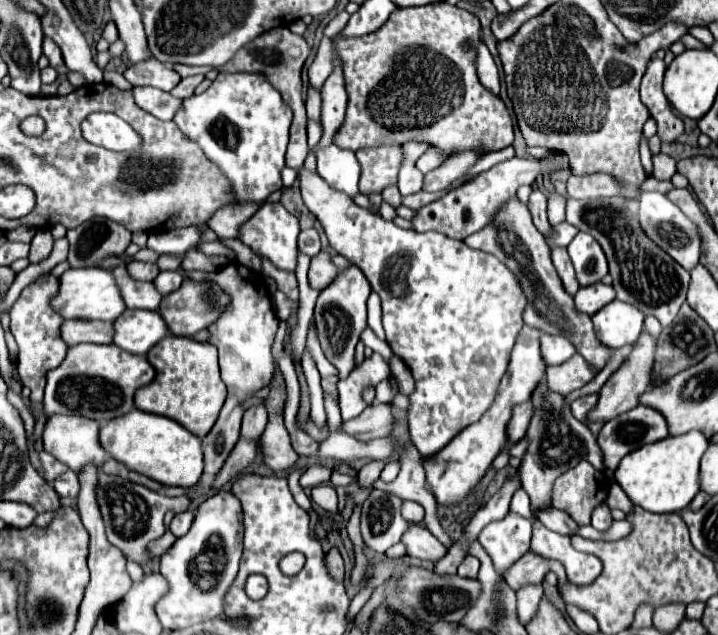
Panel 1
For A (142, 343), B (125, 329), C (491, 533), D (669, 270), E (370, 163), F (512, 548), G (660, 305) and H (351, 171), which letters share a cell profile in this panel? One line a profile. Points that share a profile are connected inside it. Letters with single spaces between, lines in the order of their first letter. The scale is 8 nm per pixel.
A B
C F
D G
E
H

